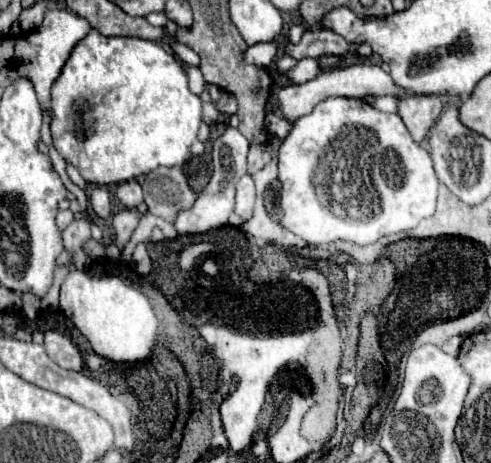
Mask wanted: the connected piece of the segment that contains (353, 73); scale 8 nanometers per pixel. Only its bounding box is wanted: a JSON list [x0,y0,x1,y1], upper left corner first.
[272,64,406,124]

